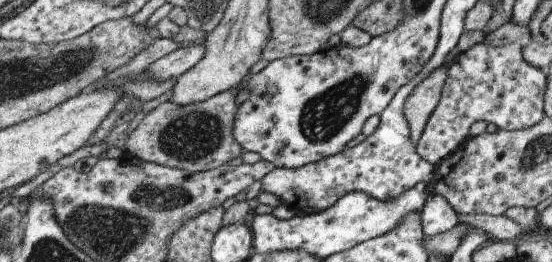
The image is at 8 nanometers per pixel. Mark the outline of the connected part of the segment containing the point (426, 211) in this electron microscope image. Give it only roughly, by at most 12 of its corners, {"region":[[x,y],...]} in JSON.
{"region":[[430,195],[422,209],[426,237],[450,231],[459,222],[454,208]]}

